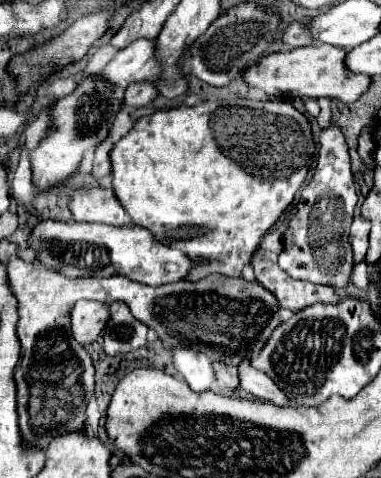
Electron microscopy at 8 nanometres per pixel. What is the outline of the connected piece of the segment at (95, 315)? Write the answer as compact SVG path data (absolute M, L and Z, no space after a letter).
M80 300L74 306L70 320L72 320L72 338L82 346L92 344L98 340L108 322L108 304Z

